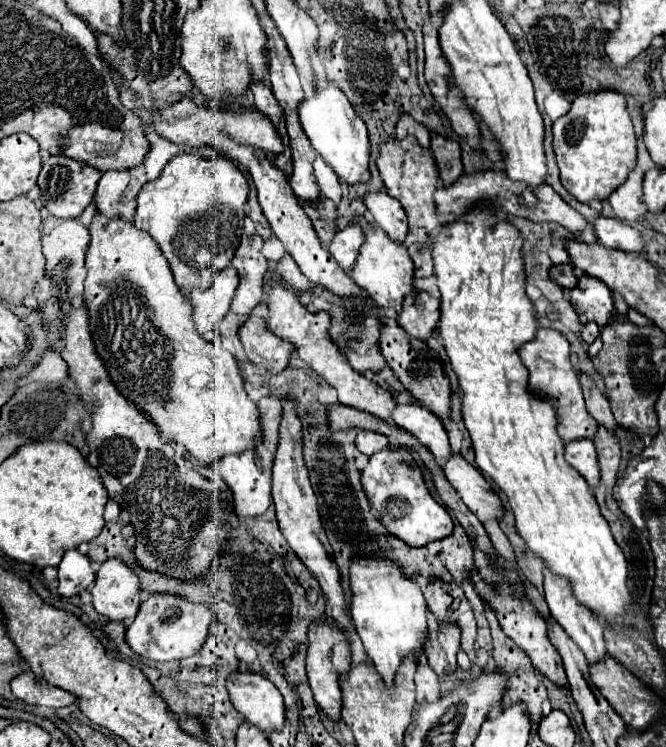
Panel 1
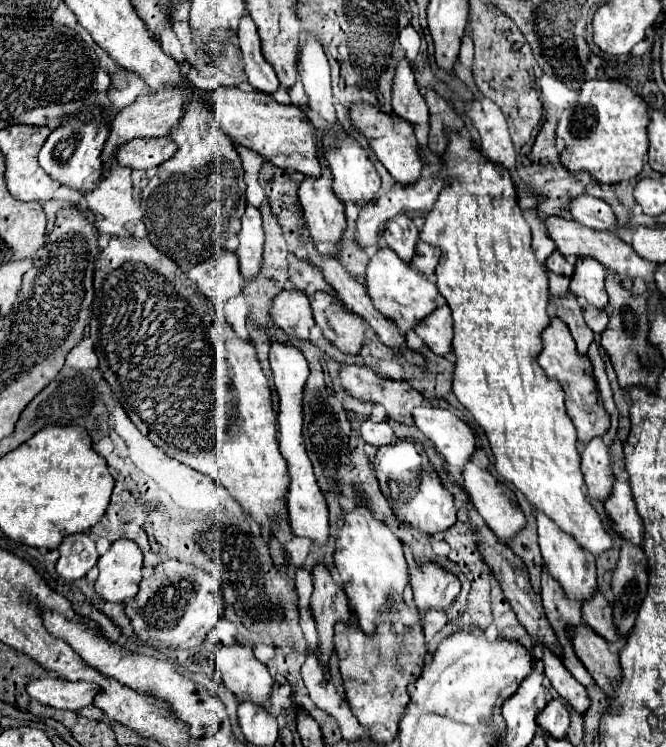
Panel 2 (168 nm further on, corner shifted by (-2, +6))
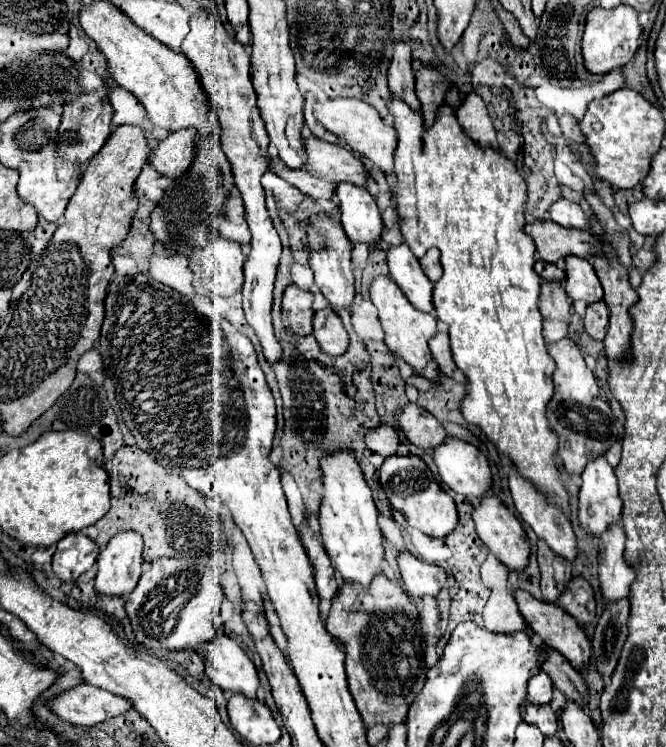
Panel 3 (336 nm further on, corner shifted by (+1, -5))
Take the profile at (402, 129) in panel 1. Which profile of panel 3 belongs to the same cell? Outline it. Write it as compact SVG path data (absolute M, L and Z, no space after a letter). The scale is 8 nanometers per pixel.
M394 43L394 53L388 67L388 85L394 95L404 99L412 109L420 109L414 93L414 71L412 71L412 51L406 43Z

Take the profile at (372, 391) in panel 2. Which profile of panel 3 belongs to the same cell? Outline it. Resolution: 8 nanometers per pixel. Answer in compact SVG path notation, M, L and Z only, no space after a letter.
M408 403L404 409L400 409L396 417L408 441L420 449L434 449L448 437L442 423L414 403Z

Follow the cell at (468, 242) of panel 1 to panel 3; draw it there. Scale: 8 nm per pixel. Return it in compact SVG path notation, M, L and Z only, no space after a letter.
M392 93L388 97L388 111L394 115L394 129L398 133L398 147L394 151L394 175L398 181L394 203L400 219L400 233L404 243L408 243L410 251L418 259L430 247L438 247L442 251L444 275L440 283L434 285L434 305L438 319L450 327L454 361L468 377L468 395L462 401L462 415L468 423L478 425L496 445L498 453L510 459L522 473L520 475L512 465L510 491L520 517L536 531L540 539L550 545L556 555L574 561L576 537L566 517L570 515L568 493L562 487L560 469L554 463L558 437L554 431L550 431L546 419L546 405L554 393L554 361L548 355L542 339L542 315L538 311L542 279L534 271L534 241L522 233L526 223L526 183L512 159L502 155L498 149L484 149L482 145L478 147L476 141L464 133L450 105L438 107L434 125L430 129L424 129L424 117L420 111L410 109Z

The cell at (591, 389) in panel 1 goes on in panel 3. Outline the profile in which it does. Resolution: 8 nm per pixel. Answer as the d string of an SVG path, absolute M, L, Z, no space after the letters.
M542 281L540 287L540 313L544 319L560 319L568 323L570 319L570 297L566 295L562 283L558 281Z

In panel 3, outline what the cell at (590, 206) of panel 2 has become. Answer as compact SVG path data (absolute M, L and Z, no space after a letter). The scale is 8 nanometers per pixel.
M558 199L556 203L550 205L548 215L554 223L562 225L562 227L574 227L574 229L588 229L588 215L586 211L580 207L580 203L568 201L568 199Z

